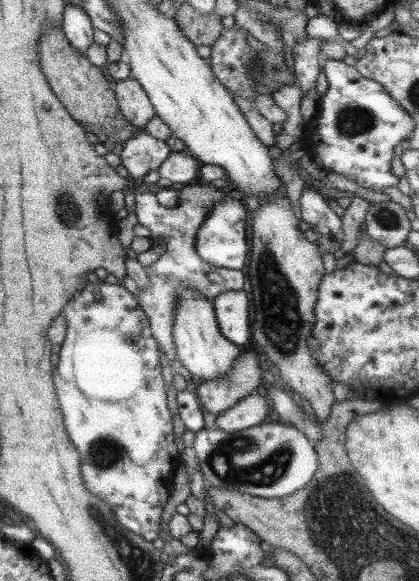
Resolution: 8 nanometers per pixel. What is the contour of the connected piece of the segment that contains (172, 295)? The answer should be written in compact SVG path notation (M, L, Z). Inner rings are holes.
M188 185L182 187L178 195L178 202L174 208L166 208L158 204L154 191L135 193L134 213L137 225L148 231L147 237L154 241L164 241L164 249L160 256L146 268L148 274L147 286L139 288L136 292L138 306L148 319L148 326L152 338L157 346L163 350L166 360L170 363L176 358L172 329L174 322L175 304L177 304L177 288L189 286L197 290L208 302L215 296L227 290L242 290L244 275L240 270L221 270L220 268L204 262L194 249L194 236L198 227L205 221L211 206L219 200L226 198L231 192L217 189L214 186Z

